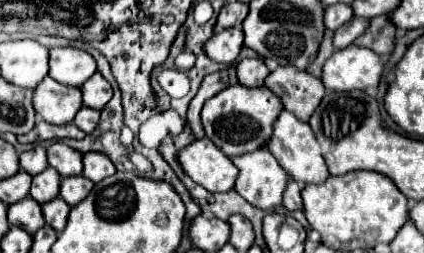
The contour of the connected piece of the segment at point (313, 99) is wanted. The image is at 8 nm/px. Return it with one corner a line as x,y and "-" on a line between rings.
291,65
269,73
265,87
271,89
281,99
283,109
299,117
299,121
309,121
311,113
317,109
319,101
325,95
323,83
317,77
311,77

